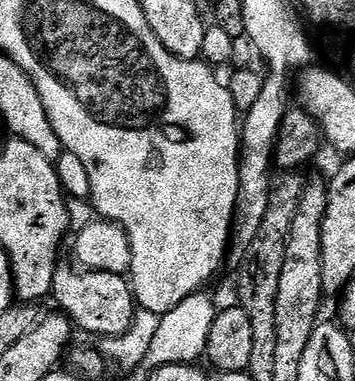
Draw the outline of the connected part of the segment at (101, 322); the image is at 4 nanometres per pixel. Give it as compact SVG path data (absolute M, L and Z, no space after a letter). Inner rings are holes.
M60 264L53 275L51 297L60 305L56 306L70 317L76 330L84 329L85 332L92 333L95 339L125 335L137 314L137 302L130 280L117 273L75 273L76 266L71 265Z

